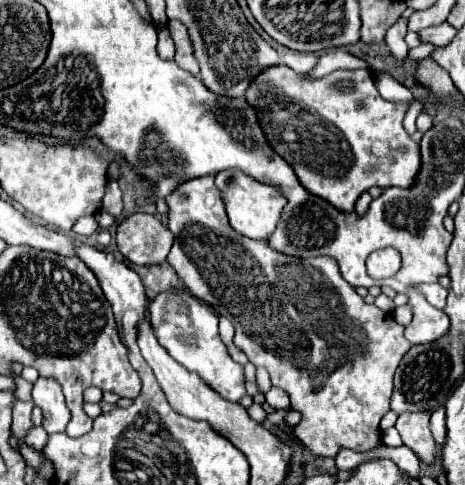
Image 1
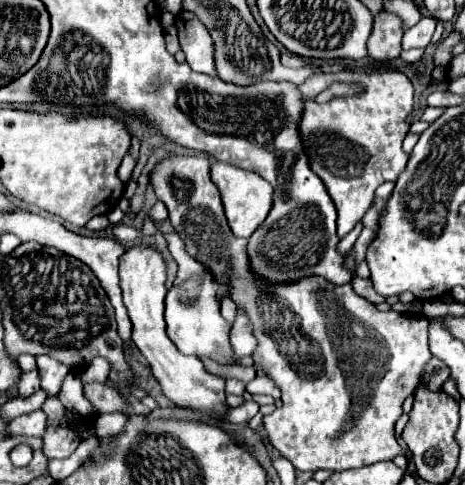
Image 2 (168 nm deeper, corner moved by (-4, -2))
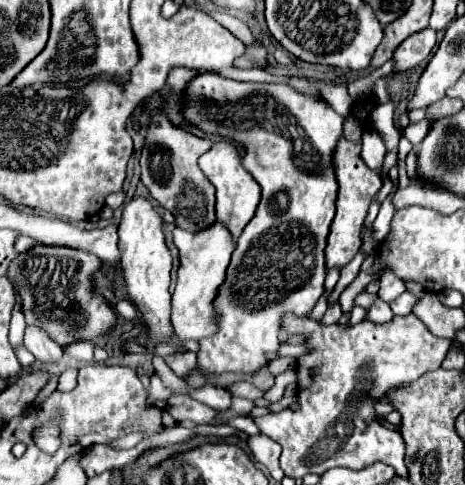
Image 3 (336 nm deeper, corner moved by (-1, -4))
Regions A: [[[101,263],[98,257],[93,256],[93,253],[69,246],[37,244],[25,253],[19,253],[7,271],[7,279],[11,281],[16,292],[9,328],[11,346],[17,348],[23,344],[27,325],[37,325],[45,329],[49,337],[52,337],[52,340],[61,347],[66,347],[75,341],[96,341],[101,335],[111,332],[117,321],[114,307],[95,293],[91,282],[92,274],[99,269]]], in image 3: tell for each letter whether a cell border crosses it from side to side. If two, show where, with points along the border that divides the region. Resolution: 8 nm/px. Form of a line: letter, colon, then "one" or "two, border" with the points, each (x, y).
A: two, border (16, 295), (20, 297), (20, 305), (27, 324)

